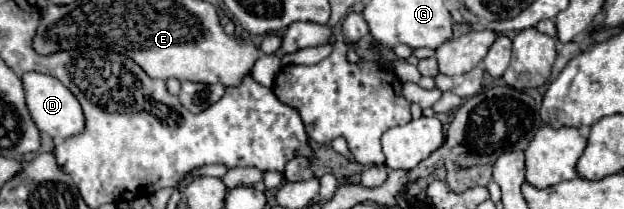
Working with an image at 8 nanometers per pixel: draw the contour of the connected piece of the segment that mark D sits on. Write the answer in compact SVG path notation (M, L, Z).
M27 72L21 76L21 80L23 80L23 88L27 90L27 108L31 112L33 122L37 124L41 132L49 134L55 140L65 140L85 130L85 116L83 116L81 104L71 94L71 90L65 88L57 78L47 76L47 74Z

